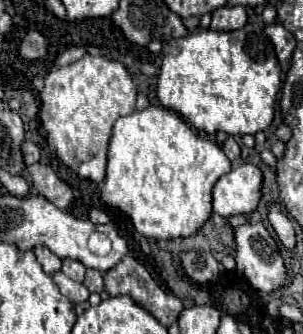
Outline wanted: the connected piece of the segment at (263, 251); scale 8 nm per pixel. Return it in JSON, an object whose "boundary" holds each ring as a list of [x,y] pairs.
{"boundary":[[[241,224],[235,228],[237,270],[259,292],[273,292],[285,282],[285,266],[279,248],[267,228],[259,224]]]}

